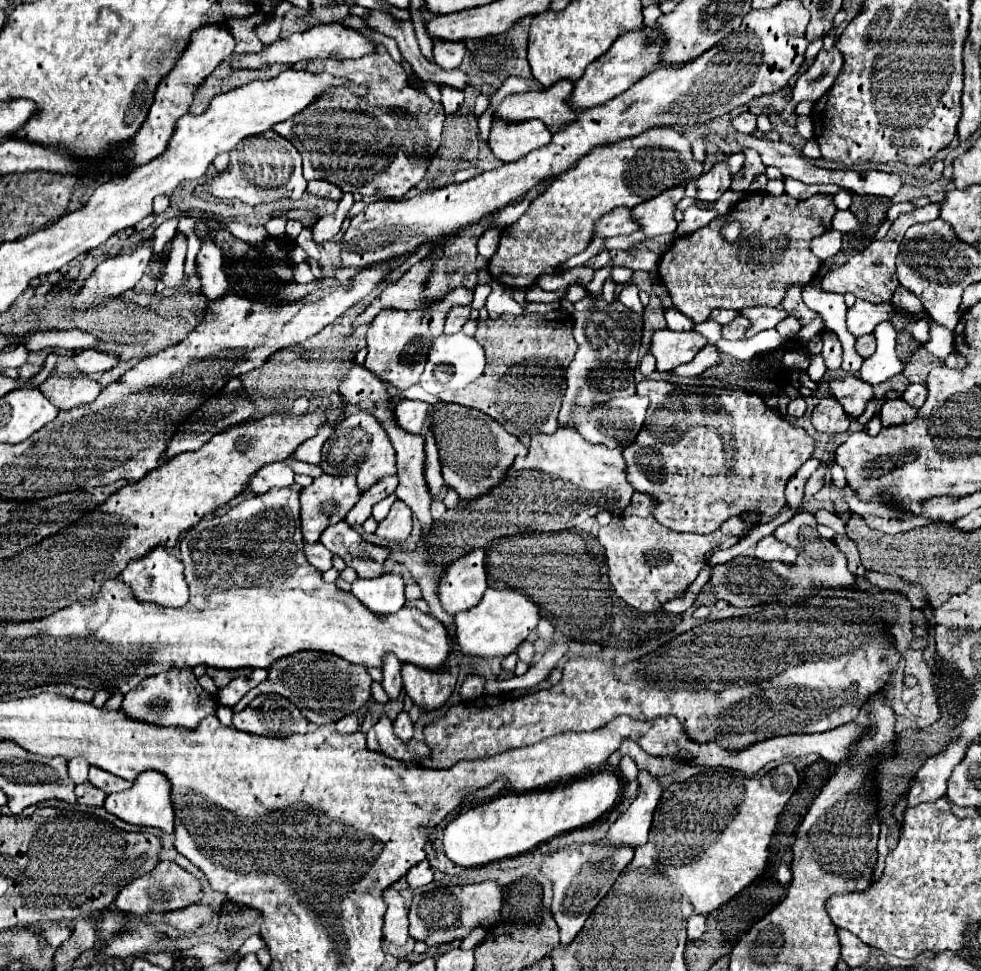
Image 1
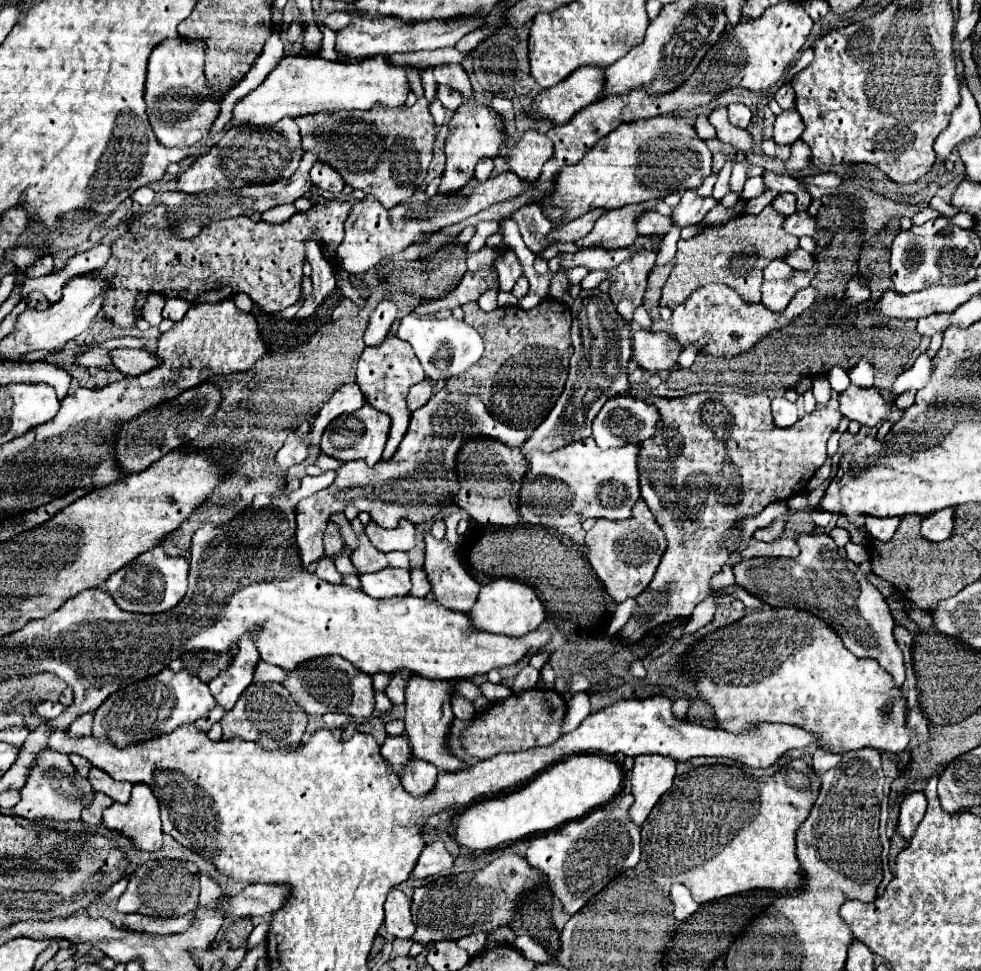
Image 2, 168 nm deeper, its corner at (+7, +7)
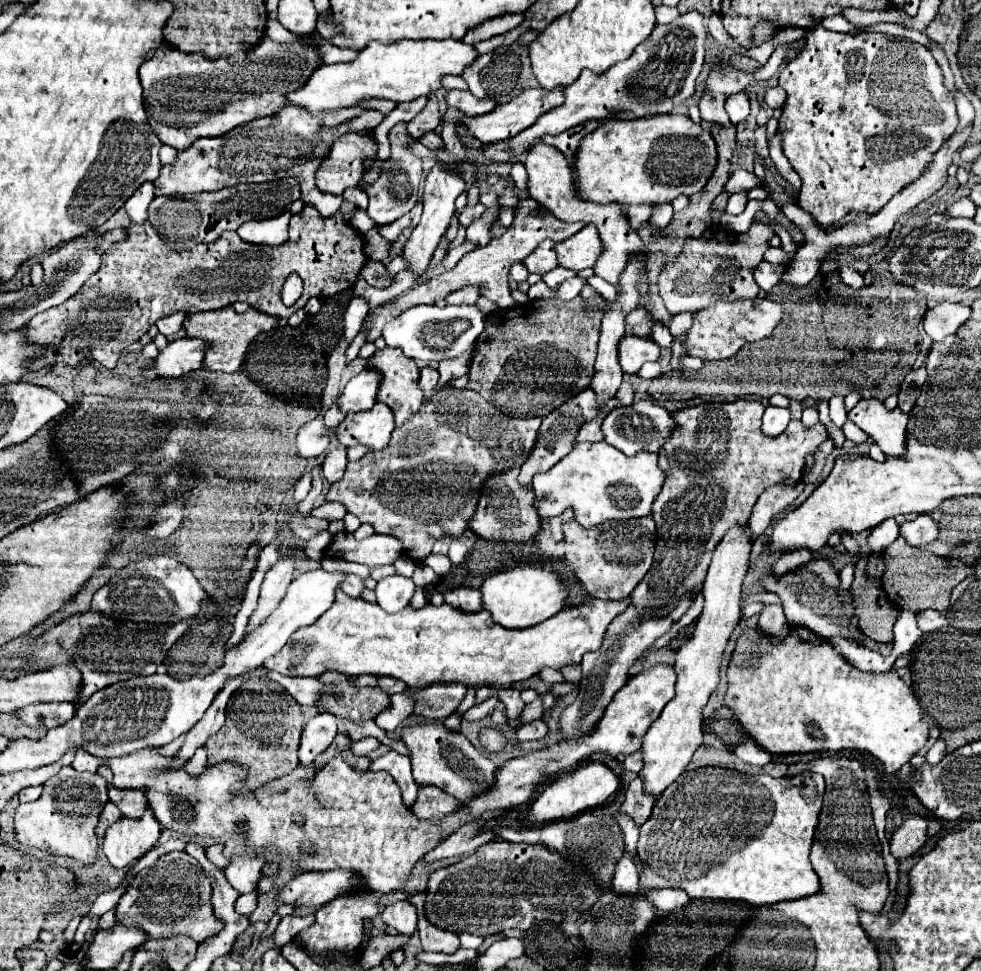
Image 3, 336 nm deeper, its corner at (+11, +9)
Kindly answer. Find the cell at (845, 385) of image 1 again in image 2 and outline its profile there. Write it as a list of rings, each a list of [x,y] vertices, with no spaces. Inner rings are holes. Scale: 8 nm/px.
[[[851,385],[845,393],[839,395],[839,405],[843,417],[857,421],[859,425],[865,425],[869,429],[881,427],[881,423],[897,423],[903,413],[899,409],[889,409],[881,393],[871,387],[871,389],[859,389]]]

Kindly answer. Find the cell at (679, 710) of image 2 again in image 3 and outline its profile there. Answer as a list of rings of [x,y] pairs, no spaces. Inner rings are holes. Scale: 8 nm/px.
[[[733,527],[727,537],[723,537],[723,541],[715,547],[709,571],[707,571],[707,579],[703,583],[703,595],[705,595],[705,607],[701,617],[695,623],[695,631],[693,635],[677,649],[675,653],[675,673],[677,673],[677,685],[675,685],[675,697],[665,705],[661,717],[655,721],[655,725],[651,725],[651,729],[645,733],[643,737],[643,769],[639,771],[639,777],[643,779],[643,791],[651,797],[659,797],[687,767],[687,763],[691,761],[695,749],[699,747],[699,743],[703,741],[703,705],[707,703],[709,695],[715,691],[717,683],[719,683],[719,657],[727,645],[727,639],[733,631],[733,627],[739,623],[741,619],[741,585],[743,585],[743,577],[747,573],[747,561],[749,561],[749,551],[751,551],[751,535],[747,527]]]

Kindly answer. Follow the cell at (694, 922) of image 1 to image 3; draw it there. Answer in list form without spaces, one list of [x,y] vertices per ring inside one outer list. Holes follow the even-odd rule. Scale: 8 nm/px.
[[[653,889],[653,891],[647,891],[647,897],[661,913],[683,909],[689,903],[689,895],[683,889]]]

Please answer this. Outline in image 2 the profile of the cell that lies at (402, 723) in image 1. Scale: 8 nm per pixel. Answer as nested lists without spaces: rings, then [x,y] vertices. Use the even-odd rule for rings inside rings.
[[[387,737],[385,745],[381,747],[381,755],[389,763],[391,771],[397,777],[401,777],[405,765],[411,759],[411,749],[409,749],[409,743],[403,737]]]

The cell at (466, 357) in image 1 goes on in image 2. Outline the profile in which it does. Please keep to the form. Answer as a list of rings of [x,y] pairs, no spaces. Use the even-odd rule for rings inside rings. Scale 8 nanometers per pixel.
[[[405,315],[399,323],[399,329],[395,333],[399,339],[411,343],[417,359],[421,361],[425,375],[429,381],[437,383],[445,375],[461,375],[467,371],[473,363],[477,363],[483,355],[483,341],[481,335],[465,321],[447,317],[447,319],[435,319],[435,317],[419,317],[419,315]]]

